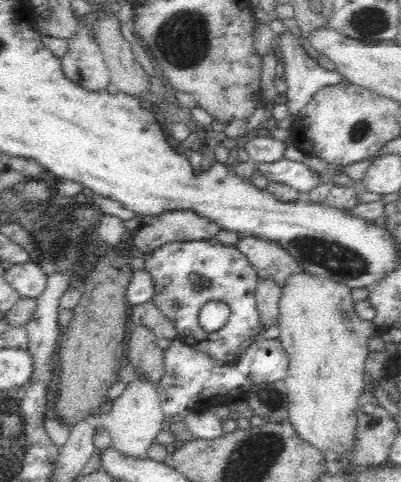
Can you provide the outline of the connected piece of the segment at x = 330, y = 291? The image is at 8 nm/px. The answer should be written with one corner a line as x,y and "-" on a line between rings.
298,268
290,274
281,284
279,296
276,324
279,327
279,339
289,358
288,372
284,378
289,396
287,419
306,440
318,445
322,452
332,449
334,456
345,463
345,458
339,458
339,454
349,449
351,443
357,423
356,407
360,395
365,391
364,362
370,354
370,340
381,334
380,325
358,314
355,306
358,306
359,301
352,296
352,287
310,271
299,271

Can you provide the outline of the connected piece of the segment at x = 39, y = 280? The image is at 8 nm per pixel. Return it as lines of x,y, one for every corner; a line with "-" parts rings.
35,262
13,264
6,270
4,279
18,291
20,296
29,296
36,299
46,288
47,274

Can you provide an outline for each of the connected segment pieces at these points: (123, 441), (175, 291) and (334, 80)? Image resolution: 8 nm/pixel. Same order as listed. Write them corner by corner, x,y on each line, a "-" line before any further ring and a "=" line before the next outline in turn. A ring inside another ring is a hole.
136,377
116,400
106,404
96,419
98,426
109,432
109,444
112,448
126,458
146,460
149,458
148,450
154,445
156,435
163,430
164,420
158,390
=
217,238
170,242
150,253
144,253
144,268
154,275
155,294
152,298
166,318
175,326
177,336
188,346
199,350
213,364
229,365
237,361
264,330
269,328
260,320
255,300
255,288
259,278
256,267
238,247
223,245
-
199,274
210,280
210,286
200,294
191,291
189,276
-
208,300
224,300
229,305
227,321
215,331
207,331
199,323
200,308
=
286,26
279,36
280,52
284,59
284,78
289,87
287,105
289,114
297,114
308,100
324,86
338,84
342,77
334,70
328,70
308,54
302,34

